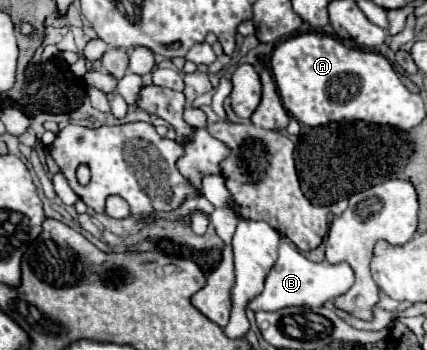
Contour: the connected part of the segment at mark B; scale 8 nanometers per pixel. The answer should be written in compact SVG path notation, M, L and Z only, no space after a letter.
M283 240L279 246L279 258L265 280L265 290L255 300L251 300L249 308L253 312L257 312L257 310L273 312L273 310L281 310L287 306L317 308L329 300L343 296L353 286L353 280L355 280L353 270L351 270L351 266L347 266L347 262L339 262L339 264L311 262L299 252L299 248L293 242Z

